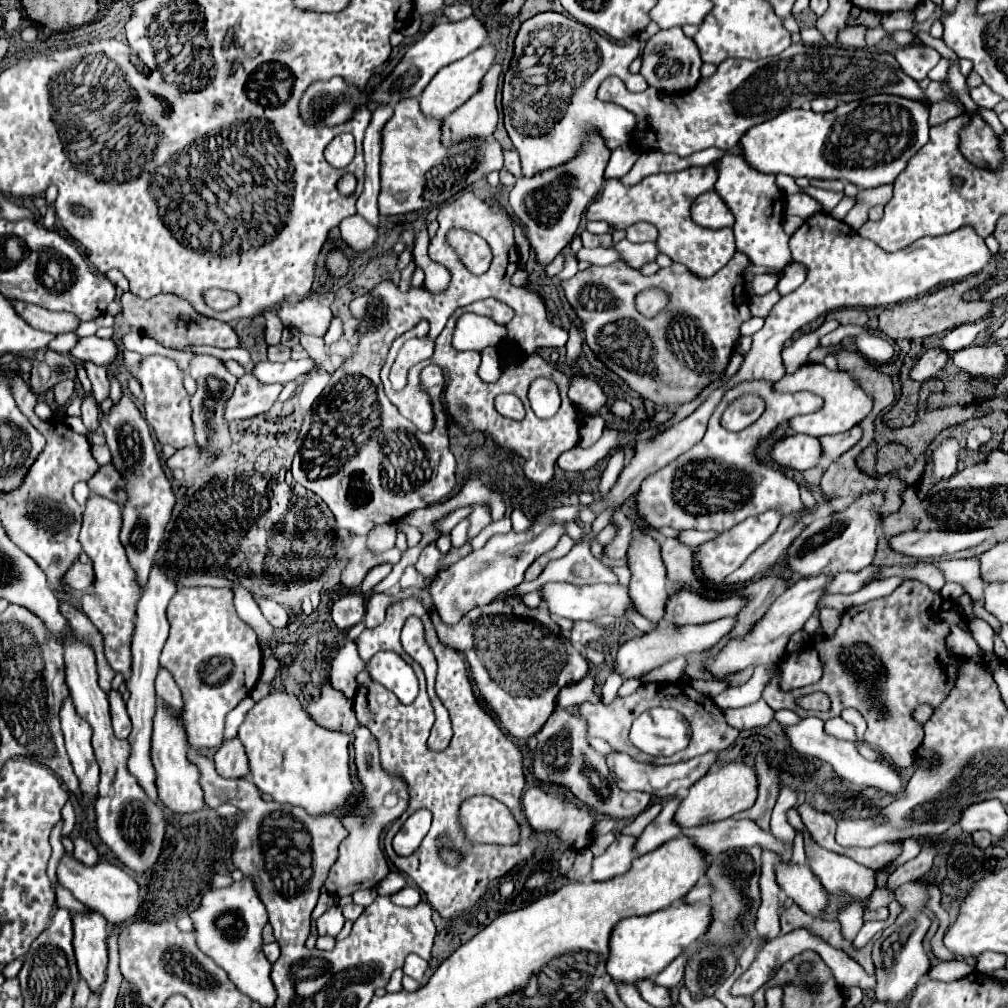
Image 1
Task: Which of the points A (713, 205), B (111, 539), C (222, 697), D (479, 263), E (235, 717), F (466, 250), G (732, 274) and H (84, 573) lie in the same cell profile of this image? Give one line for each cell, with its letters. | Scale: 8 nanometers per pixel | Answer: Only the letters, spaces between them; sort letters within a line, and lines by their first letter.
A
B
C
D F
E
G
H

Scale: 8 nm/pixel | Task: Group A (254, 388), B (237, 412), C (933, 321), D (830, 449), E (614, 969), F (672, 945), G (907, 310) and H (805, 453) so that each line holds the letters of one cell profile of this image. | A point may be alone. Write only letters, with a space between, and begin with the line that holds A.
A B
C G
D
E F
H

